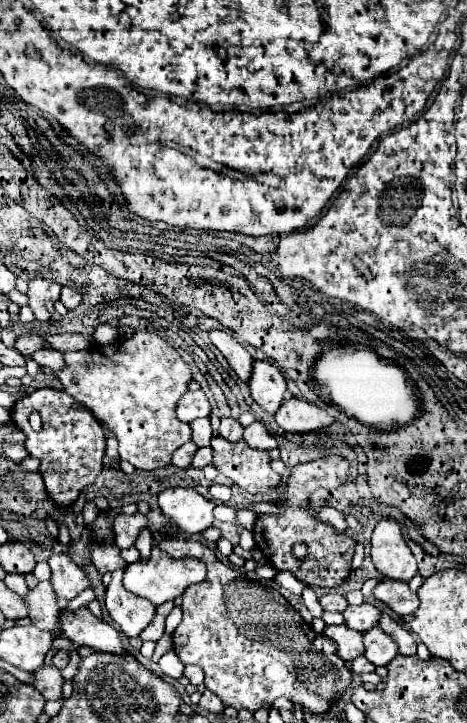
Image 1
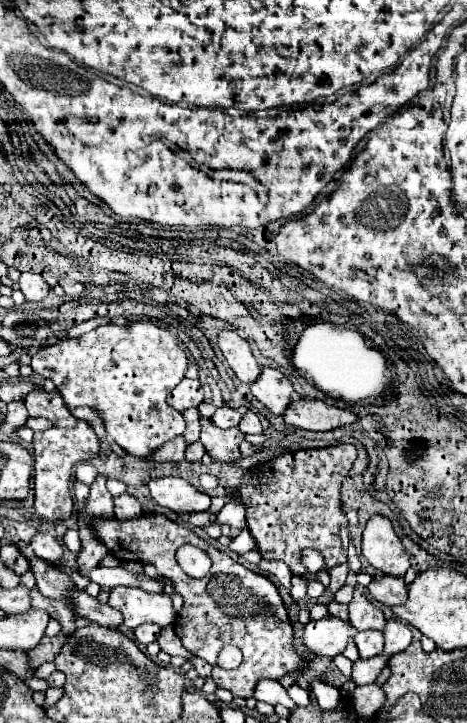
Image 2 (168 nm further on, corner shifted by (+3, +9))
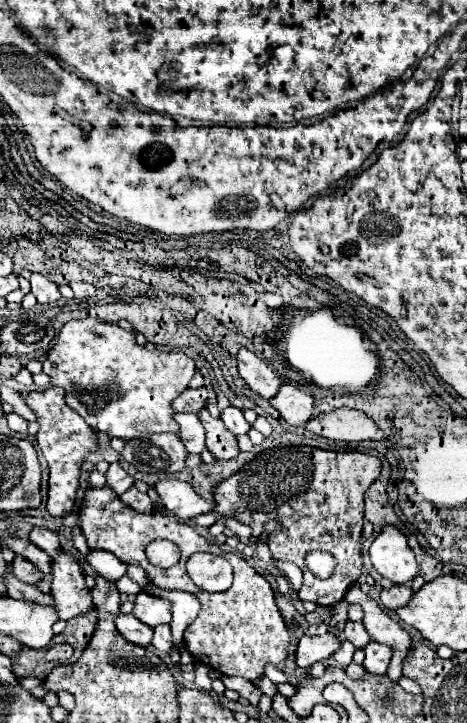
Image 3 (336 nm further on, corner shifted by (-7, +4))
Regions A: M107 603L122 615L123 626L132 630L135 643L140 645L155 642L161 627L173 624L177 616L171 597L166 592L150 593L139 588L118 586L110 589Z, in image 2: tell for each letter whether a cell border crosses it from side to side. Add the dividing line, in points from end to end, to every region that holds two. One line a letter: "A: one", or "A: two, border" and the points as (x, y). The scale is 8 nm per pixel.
A: two, border (161, 626), (146, 622), (140, 623), (132, 630)

